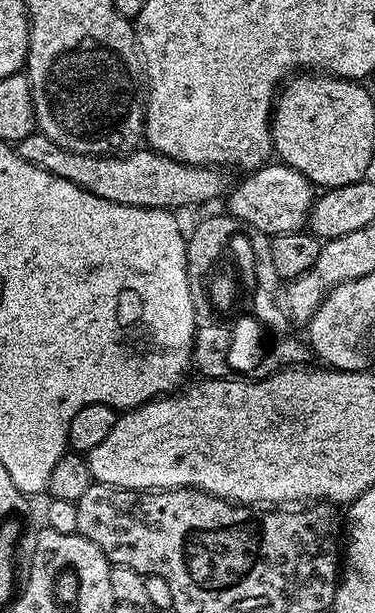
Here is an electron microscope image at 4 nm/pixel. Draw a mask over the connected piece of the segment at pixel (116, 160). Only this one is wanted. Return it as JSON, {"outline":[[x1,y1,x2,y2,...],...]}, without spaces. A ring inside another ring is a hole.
{"outline":[[32,133,25,137,17,145,19,156,49,173,53,173,62,179,73,181,81,189,101,197,105,201,117,201,121,205,133,205,134,207,162,207,164,209,176,209,175,207,191,207,194,203,207,203,210,199,222,200,229,190,227,183,228,172,219,167,194,167,191,163,182,163,171,159,167,155,160,155,158,150,146,149,147,151,132,150,122,159,122,154,112,153,109,155,82,155,66,151,61,145,49,141,49,137,38,133]]}

